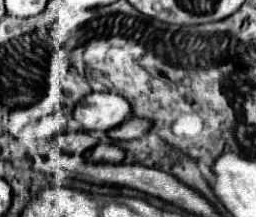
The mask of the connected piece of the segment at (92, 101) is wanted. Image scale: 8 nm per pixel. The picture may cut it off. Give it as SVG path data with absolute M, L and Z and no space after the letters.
M93 93L87 95L75 107L75 121L81 125L81 131L105 133L115 125L123 123L129 113L131 113L131 105L121 95Z

